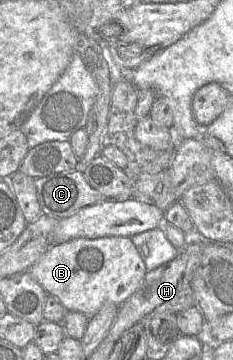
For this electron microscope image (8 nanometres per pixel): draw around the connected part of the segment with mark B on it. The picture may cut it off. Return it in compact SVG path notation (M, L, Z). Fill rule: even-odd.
M130 237L76 238L53 245L28 270L68 311L93 316L105 303L123 304L141 285L146 265Z

